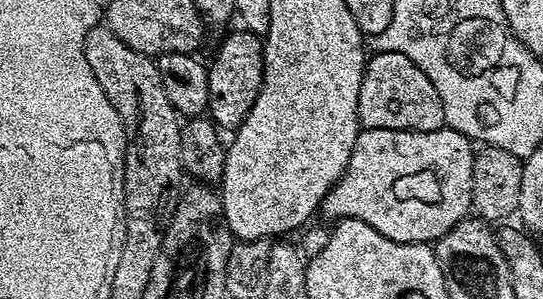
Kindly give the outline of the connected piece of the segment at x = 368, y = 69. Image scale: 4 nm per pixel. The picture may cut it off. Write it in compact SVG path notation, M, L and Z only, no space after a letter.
M382 51L365 62L364 75L358 89L356 118L364 129L390 129L391 131L438 131L445 126L444 112L440 110L440 99L432 82L408 60L406 56L393 51Z

